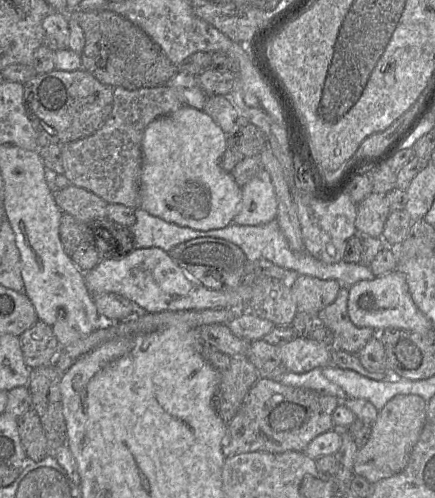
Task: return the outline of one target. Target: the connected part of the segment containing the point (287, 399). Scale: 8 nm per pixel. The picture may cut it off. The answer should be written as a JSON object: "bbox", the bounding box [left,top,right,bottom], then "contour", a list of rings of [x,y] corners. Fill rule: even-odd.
{"bbox":[223,378,340,457],"contour":[[[259,378],[228,424],[223,440],[225,457],[249,452],[304,452],[315,437],[334,428],[332,414],[340,403],[336,397],[315,390]]]}

